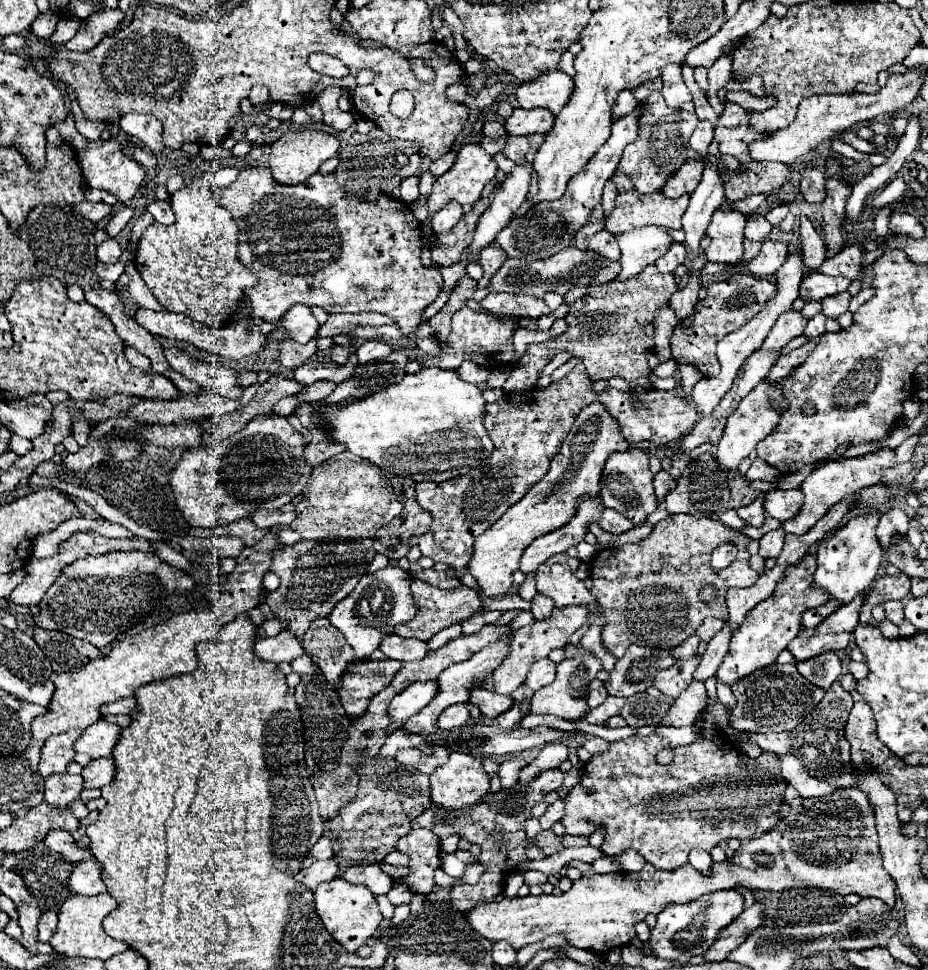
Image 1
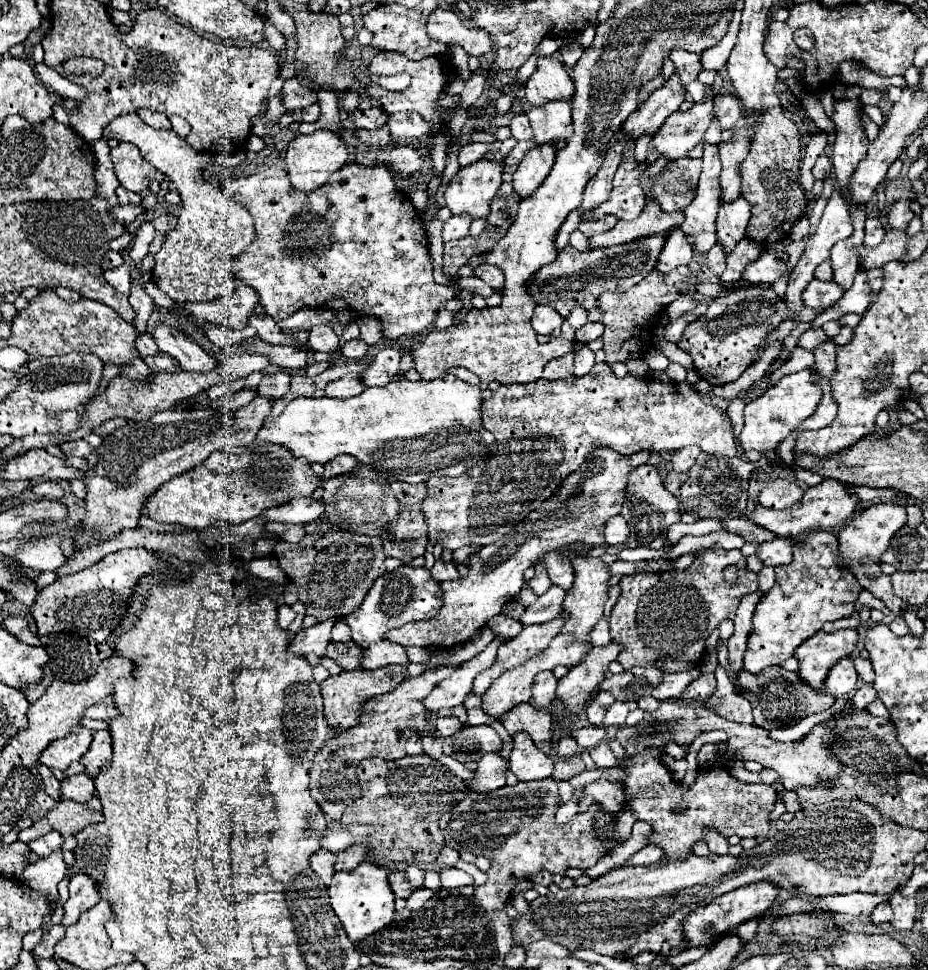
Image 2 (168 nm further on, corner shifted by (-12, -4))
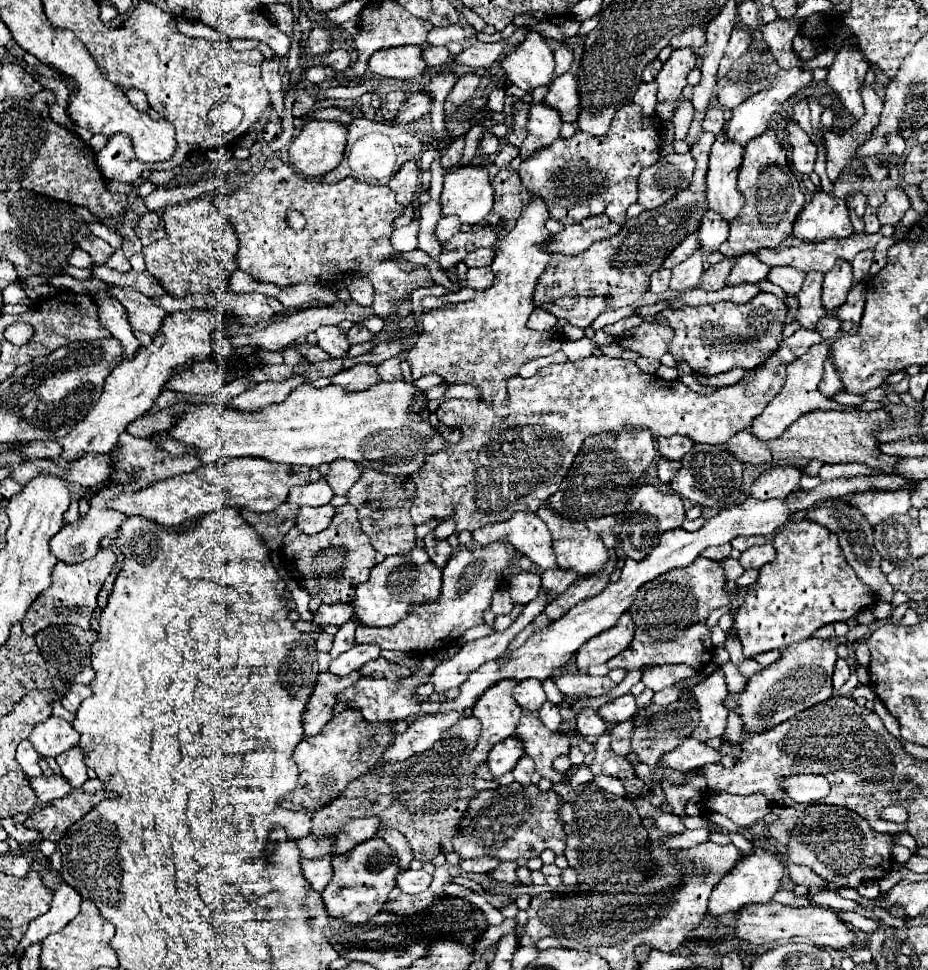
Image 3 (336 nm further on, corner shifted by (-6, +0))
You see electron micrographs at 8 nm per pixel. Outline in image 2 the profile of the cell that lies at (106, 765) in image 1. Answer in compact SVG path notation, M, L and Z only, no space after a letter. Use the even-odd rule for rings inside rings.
M84 772L64 778L60 780L60 784L62 784L62 800L88 802L94 796L94 780L88 778Z

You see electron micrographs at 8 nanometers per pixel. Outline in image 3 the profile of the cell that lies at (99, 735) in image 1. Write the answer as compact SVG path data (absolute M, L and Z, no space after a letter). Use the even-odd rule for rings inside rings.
M74 746L72 750L66 750L64 754L60 754L56 758L56 762L58 762L64 778L68 778L68 782L72 782L74 788L80 788L88 780L88 776L86 776L88 768L84 764L84 752L78 746Z

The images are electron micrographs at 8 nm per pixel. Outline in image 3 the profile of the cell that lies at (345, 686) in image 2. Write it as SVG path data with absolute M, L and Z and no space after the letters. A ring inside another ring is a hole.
M324 672L324 674L318 674L318 682L316 682L316 688L310 696L310 702L306 706L306 712L304 712L304 732L308 736L314 736L318 734L334 716L334 704L338 702L338 694L356 684L360 680L360 672L352 672L348 676L336 676L332 672Z

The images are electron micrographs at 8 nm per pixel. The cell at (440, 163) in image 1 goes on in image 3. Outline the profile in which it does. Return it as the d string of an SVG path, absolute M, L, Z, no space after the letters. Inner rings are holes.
M484 132L482 140L480 140L480 148L484 150L484 154L494 154L494 152L498 152L498 146L500 146L500 140L498 140L494 134Z

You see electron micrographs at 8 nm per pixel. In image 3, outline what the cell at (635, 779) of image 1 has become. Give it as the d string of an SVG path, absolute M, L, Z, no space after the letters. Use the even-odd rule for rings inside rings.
M716 790L702 800L702 806L704 806L704 812L718 810L718 814L730 818L738 828L754 826L772 808L764 794L736 796L728 792L716 792Z

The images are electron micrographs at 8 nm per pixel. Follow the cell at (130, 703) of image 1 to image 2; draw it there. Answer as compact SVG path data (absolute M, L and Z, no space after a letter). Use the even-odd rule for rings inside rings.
M112 696L105 697L94 706L88 706L88 710L86 710L86 718L98 718L98 720L112 718L114 714L116 714L116 710L114 710Z

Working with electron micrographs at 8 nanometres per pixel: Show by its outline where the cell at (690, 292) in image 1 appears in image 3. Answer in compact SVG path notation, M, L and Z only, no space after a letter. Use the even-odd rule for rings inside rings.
M710 210L704 214L702 224L698 228L698 236L700 236L700 244L704 252L716 252L720 248L722 242L726 242L728 238L728 222L724 222L722 218L716 218L716 214L712 214Z

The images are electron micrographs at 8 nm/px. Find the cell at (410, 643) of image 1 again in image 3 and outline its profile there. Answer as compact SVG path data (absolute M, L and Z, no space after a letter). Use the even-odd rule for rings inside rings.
M354 644L348 652L340 654L330 664L330 672L338 676L346 676L354 670L360 670L366 662L380 658L380 648L374 644Z

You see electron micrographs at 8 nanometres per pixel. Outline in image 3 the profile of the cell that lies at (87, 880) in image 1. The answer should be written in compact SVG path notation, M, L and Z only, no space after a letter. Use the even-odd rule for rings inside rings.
M62 882L60 888L54 892L54 900L50 904L50 910L30 922L26 934L22 936L22 940L18 944L18 952L24 952L26 946L44 940L52 932L62 930L70 920L74 920L78 916L80 904L82 904L80 894L70 884Z

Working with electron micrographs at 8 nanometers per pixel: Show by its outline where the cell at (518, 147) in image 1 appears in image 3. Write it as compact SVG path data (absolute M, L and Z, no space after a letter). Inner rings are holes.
M504 144L502 150L500 150L500 152L496 154L496 158L494 158L494 164L496 164L498 168L506 168L516 156L518 156L518 148L512 146L512 144Z

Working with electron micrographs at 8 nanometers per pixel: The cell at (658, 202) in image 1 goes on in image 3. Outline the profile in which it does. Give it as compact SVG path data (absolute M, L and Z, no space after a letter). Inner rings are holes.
M610 222L610 224L606 224L602 228L594 228L594 230L584 230L580 224L566 226L560 234L554 234L552 252L580 254L590 244L604 240L604 238L612 238L620 228L622 228L622 224L618 224L618 222Z

